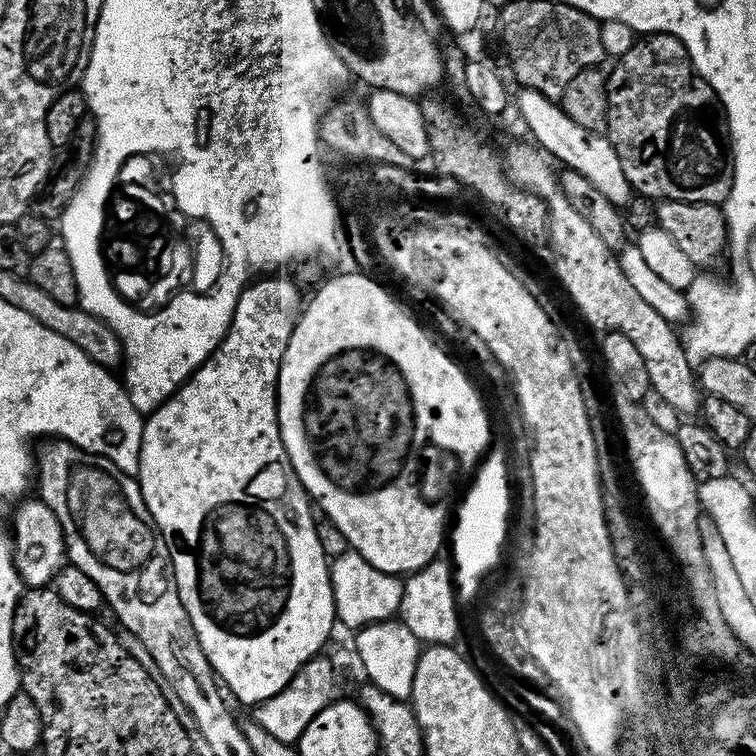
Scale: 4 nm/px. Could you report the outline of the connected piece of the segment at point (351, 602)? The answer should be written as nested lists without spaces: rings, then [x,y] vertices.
[[[349,550],[335,557],[330,564],[330,575],[332,578],[331,603],[336,604],[334,616],[339,623],[341,620],[342,623],[349,624],[352,630],[359,630],[365,624],[391,620],[399,613],[404,584],[393,573],[383,572],[370,566],[370,562],[362,558],[362,554]]]

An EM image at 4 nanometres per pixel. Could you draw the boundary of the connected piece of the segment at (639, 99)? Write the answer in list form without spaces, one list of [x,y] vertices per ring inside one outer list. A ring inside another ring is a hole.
[[[653,32],[644,34],[632,43],[624,54],[618,57],[612,72],[607,73],[608,77],[608,132],[620,135],[618,139],[619,147],[616,153],[622,162],[622,170],[626,174],[628,183],[641,197],[653,202],[662,200],[681,200],[682,202],[694,202],[695,204],[719,204],[723,205],[724,199],[730,194],[732,189],[732,179],[734,178],[734,166],[732,165],[732,137],[728,130],[728,121],[720,107],[720,99],[716,97],[716,91],[699,76],[696,67],[692,65],[692,60],[688,56],[686,46],[677,38],[669,33]],[[664,140],[665,152],[661,156],[647,156],[643,152],[644,144],[660,144]]]

